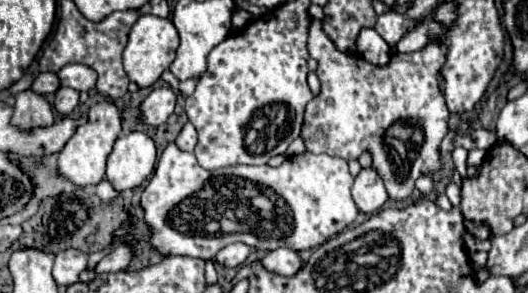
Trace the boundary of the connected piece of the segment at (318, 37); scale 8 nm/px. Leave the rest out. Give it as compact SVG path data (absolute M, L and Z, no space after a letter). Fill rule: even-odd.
M315 19L309 29L309 55L319 63L317 77L321 81L321 95L317 95L305 111L305 123L301 137L305 139L307 151L311 153L327 153L333 157L341 157L345 161L357 159L363 149L371 149L373 167L383 177L385 189L391 199L411 199L415 189L415 179L423 173L433 173L441 167L439 159L439 143L447 135L449 129L449 111L445 105L445 97L439 89L437 75L447 59L445 37L425 45L425 49L415 53L393 53L389 65L375 67L367 63L361 55L351 55L339 51L329 37L321 29L321 21ZM395 125L401 125L403 135L395 135Z

